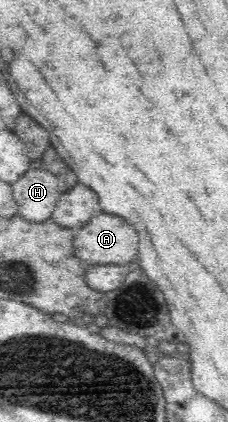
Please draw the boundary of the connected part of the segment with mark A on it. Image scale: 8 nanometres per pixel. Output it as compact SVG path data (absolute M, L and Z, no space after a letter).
M96 213L76 235L74 249L76 249L74 251L76 257L90 261L90 263L86 263L88 266L95 264L129 264L136 257L136 251L138 251L138 235L136 235L134 227L130 223L126 223L121 217Z

